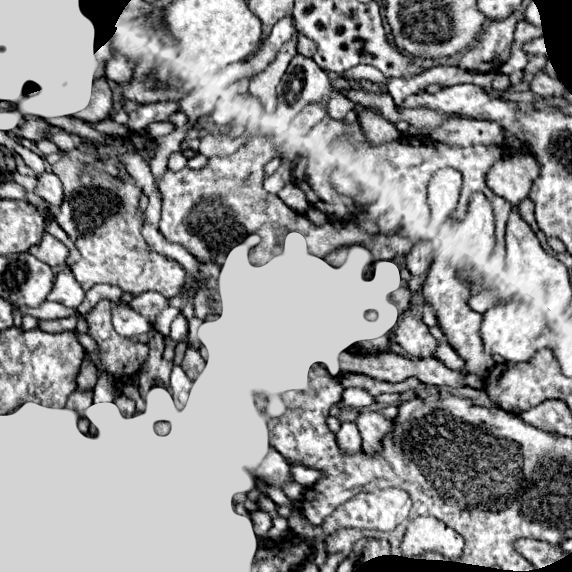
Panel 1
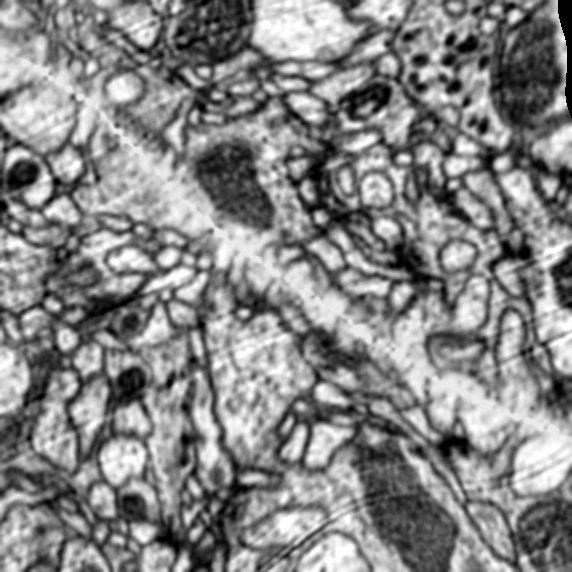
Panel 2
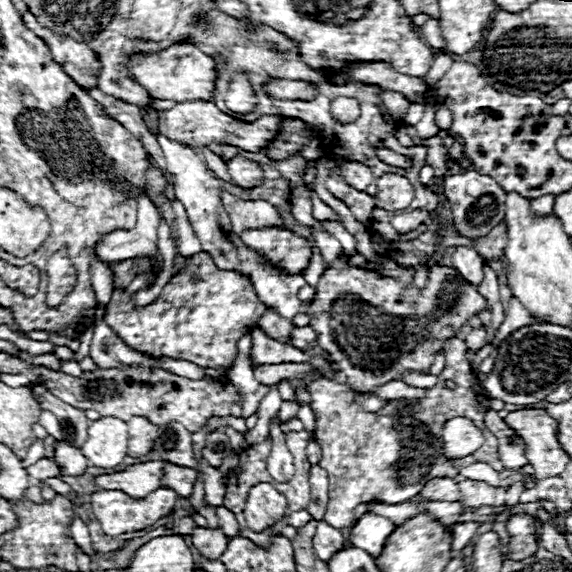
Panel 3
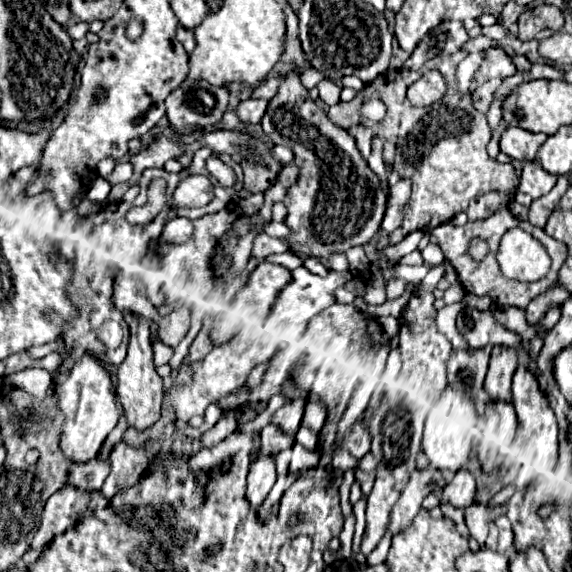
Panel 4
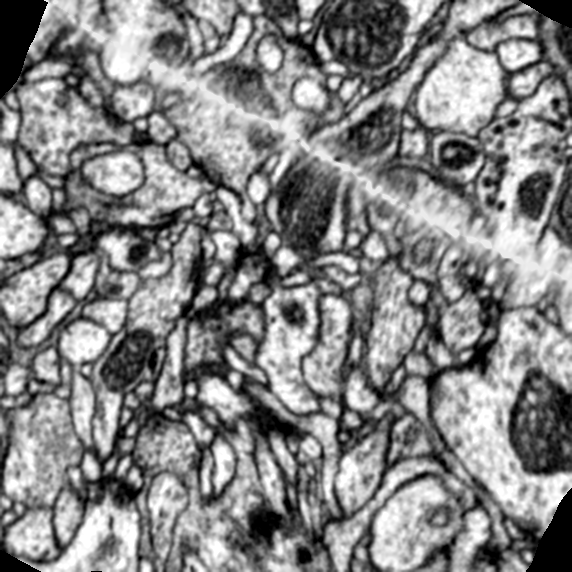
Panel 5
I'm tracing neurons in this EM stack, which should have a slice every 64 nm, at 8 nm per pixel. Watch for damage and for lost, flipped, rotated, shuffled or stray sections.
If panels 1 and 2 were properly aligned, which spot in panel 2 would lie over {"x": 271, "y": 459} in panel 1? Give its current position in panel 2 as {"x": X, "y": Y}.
{"x": 219, "y": 442}

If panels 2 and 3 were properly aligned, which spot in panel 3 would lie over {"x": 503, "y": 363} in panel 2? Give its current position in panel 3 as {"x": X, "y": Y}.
{"x": 229, "y": 44}

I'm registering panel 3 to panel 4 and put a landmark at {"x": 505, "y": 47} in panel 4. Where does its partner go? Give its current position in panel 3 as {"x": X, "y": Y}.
{"x": 499, "y": 500}

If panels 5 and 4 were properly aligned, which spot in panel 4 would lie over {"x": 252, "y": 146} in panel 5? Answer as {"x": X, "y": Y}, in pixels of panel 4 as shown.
{"x": 418, "y": 179}

